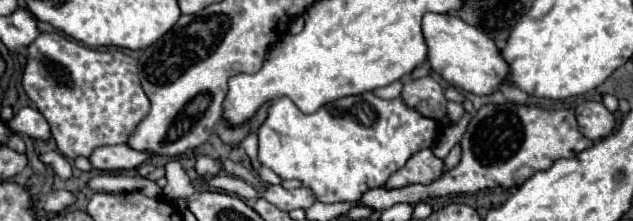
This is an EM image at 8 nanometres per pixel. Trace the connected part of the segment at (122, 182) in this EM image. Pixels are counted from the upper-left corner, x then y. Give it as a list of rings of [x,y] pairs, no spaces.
[[[94,176],[88,186],[96,192],[142,192],[146,196],[160,196],[162,188],[142,176]]]

